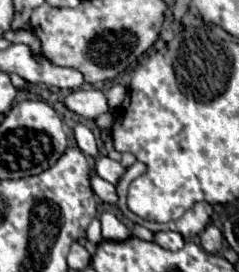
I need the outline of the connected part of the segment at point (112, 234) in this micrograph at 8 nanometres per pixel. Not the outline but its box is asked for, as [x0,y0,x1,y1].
[100,213,130,241]

